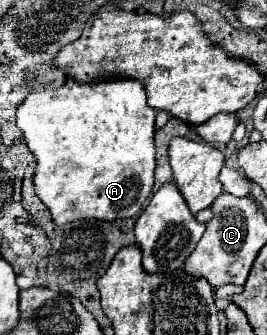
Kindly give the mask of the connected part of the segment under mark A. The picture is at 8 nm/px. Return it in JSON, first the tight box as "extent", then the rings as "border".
{"extent":[17,79,155,225],"border":[[[67,79],[63,87],[37,87],[17,109],[17,127],[23,131],[27,147],[35,155],[37,167],[33,189],[49,207],[57,225],[79,219],[115,221],[135,217],[153,187],[155,171],[155,111],[145,101],[145,89],[139,81],[117,79],[101,83],[77,83]]]}

